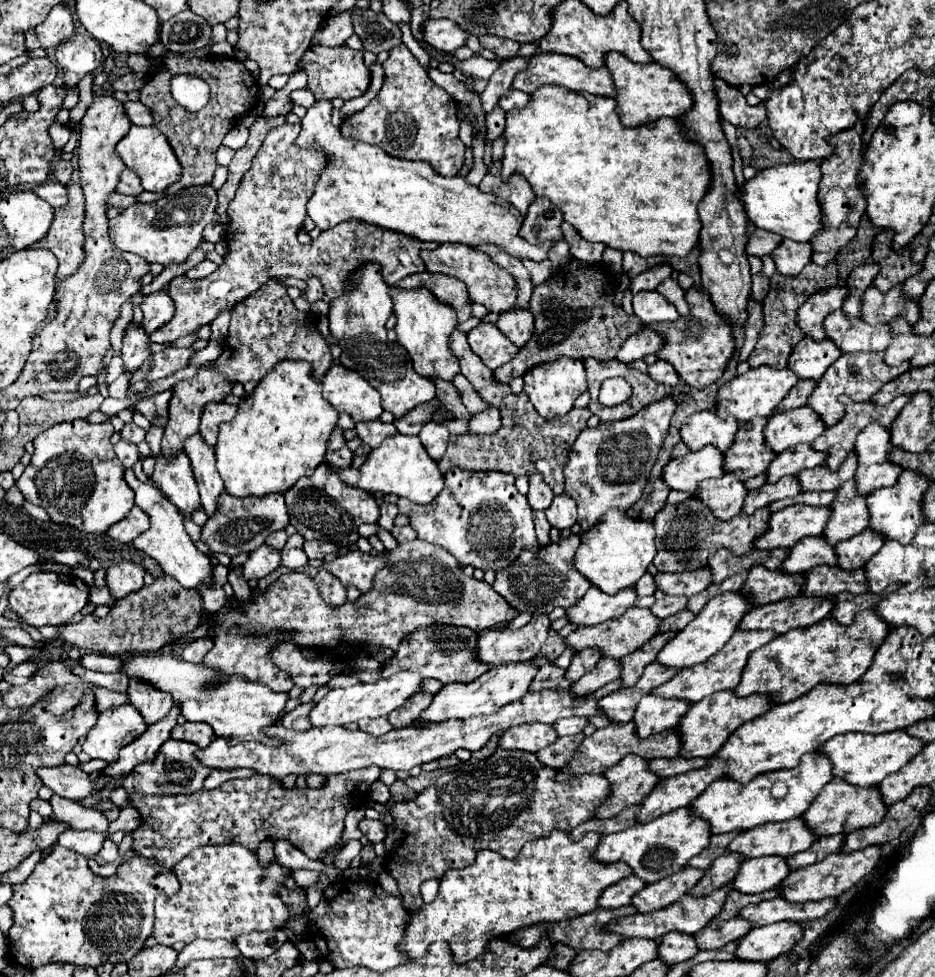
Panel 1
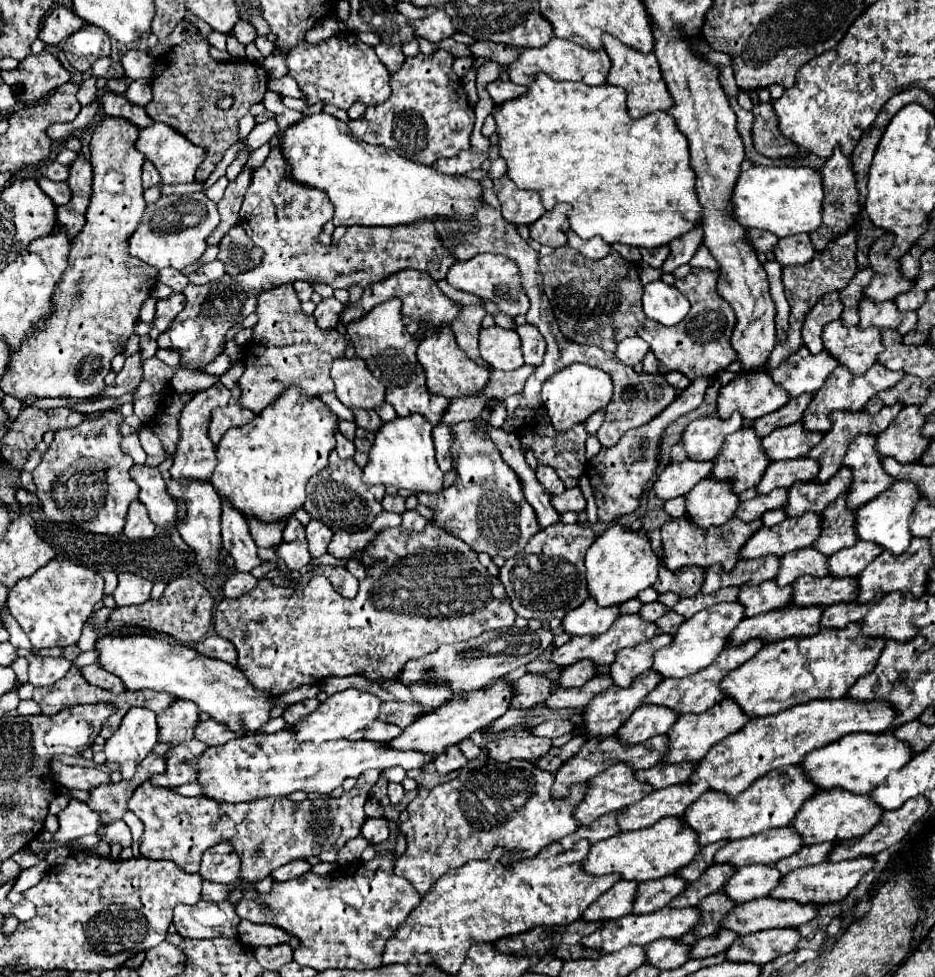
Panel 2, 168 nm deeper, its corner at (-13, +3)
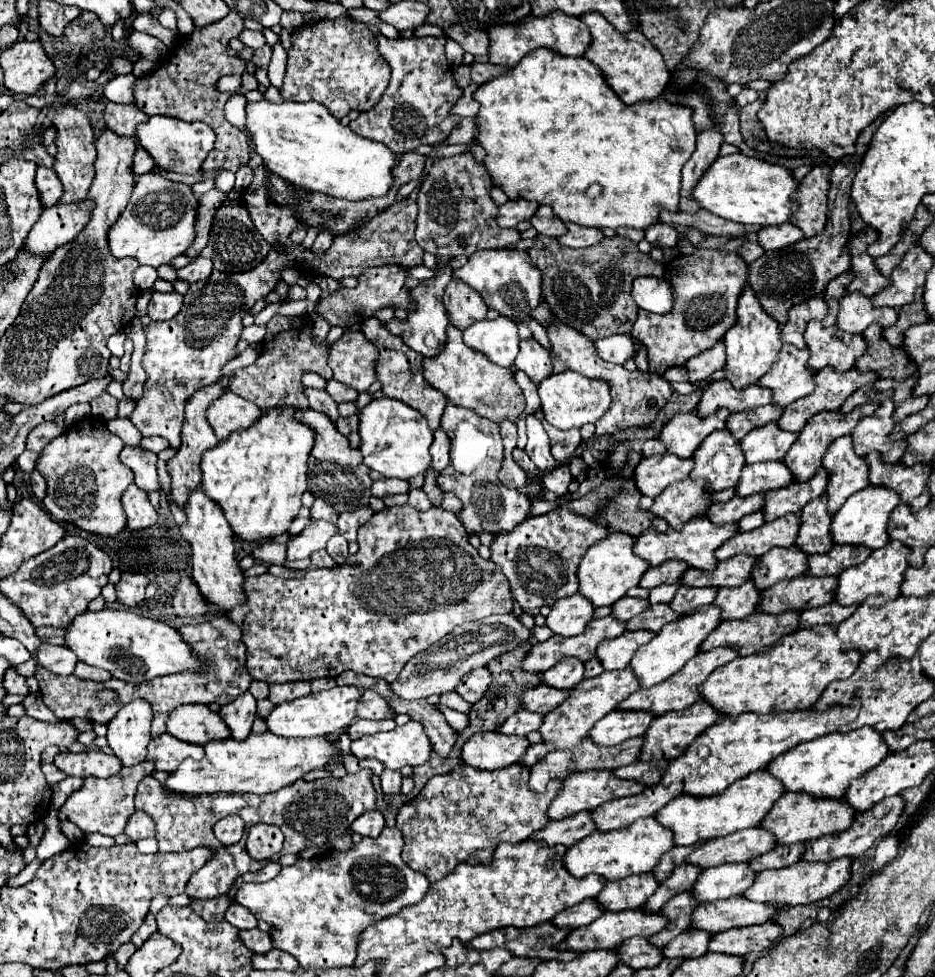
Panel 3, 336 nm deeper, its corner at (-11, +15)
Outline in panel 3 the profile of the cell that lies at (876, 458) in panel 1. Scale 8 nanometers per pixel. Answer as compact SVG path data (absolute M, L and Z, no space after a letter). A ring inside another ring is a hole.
M843 435L831 443L827 455L823 457L823 467L831 473L827 487L827 509L831 515L841 509L843 501L847 501L851 493L857 493L869 485L869 465L865 457L855 453L851 435Z

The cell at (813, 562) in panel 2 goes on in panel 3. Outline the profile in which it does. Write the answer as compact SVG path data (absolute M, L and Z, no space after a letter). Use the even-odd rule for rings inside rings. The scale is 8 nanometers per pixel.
M797 545L775 547L759 557L759 563L753 569L751 577L753 577L755 585L763 591L785 577L791 579L797 575L805 575L809 571L807 559L809 559L809 555L803 553Z

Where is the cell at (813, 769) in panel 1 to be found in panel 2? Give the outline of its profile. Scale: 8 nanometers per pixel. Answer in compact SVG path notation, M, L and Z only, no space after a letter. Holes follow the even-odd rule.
M797 765L775 769L773 773L767 773L765 777L757 779L745 793L739 793L737 797L727 797L717 791L703 793L689 809L683 813L683 825L689 825L699 837L699 845L709 845L715 841L735 841L743 839L767 829L787 827L789 821L797 815L797 809L815 793L815 785L811 785L809 779L805 779L805 773Z

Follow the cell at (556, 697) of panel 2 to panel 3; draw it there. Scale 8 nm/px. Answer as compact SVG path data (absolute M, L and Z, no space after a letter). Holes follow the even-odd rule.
M541 683L533 689L529 689L527 695L523 695L523 709L545 715L547 711L551 711L559 703L563 703L569 693L571 693L571 689L551 689L545 683Z

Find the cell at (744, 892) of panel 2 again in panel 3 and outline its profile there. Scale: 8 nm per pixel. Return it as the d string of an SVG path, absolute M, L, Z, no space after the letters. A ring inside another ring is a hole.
M723 863L719 867L705 869L691 891L701 903L727 899L743 895L753 885L755 877L757 873L749 867L749 863Z

